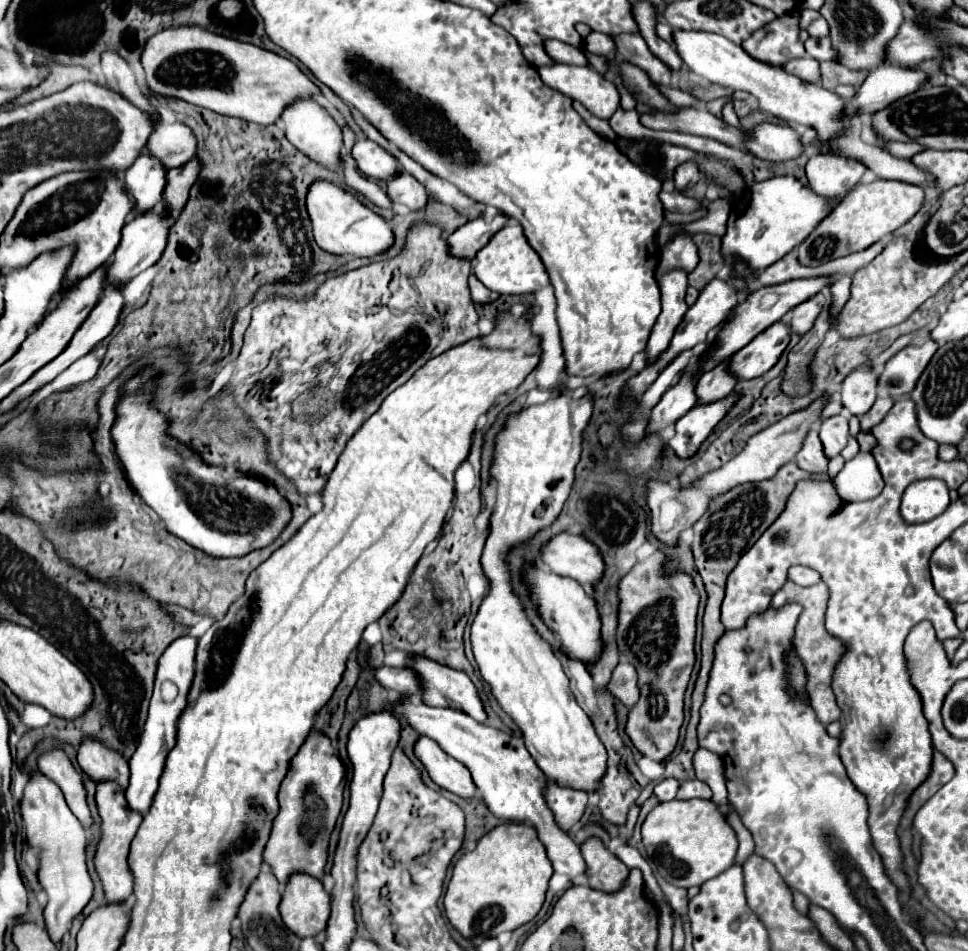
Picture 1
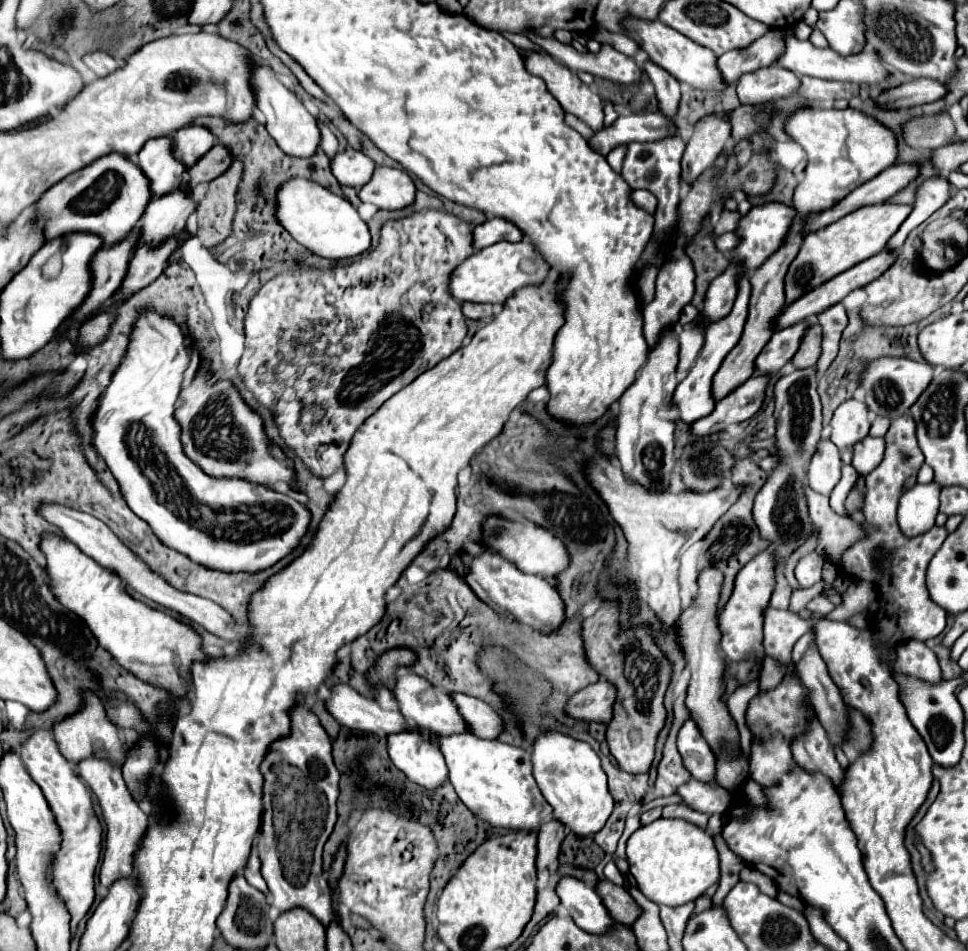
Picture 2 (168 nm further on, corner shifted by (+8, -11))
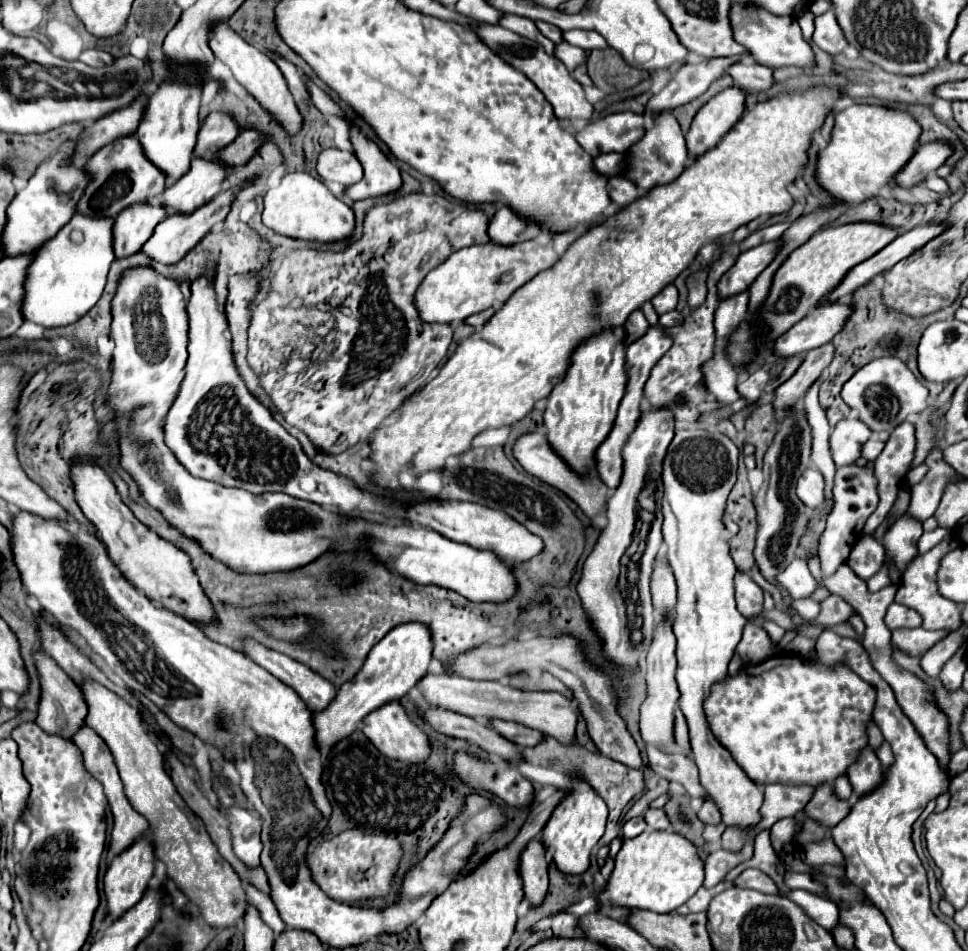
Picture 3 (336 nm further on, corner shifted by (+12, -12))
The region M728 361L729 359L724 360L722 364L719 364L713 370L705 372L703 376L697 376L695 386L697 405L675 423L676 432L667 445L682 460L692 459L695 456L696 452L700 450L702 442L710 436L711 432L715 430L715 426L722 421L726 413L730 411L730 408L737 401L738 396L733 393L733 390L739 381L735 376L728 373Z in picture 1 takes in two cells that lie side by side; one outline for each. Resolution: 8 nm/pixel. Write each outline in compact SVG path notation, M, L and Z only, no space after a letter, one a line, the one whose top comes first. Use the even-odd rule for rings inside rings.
M729 359L724 360L722 364L705 372L703 376L697 376L695 386L697 405L719 402L732 395L735 385L739 381L728 373L728 361Z
M732 393L724 400L712 404L696 405L675 423L675 434L667 443L668 447L682 460L692 459L700 450L700 445L715 430L726 413L737 401Z

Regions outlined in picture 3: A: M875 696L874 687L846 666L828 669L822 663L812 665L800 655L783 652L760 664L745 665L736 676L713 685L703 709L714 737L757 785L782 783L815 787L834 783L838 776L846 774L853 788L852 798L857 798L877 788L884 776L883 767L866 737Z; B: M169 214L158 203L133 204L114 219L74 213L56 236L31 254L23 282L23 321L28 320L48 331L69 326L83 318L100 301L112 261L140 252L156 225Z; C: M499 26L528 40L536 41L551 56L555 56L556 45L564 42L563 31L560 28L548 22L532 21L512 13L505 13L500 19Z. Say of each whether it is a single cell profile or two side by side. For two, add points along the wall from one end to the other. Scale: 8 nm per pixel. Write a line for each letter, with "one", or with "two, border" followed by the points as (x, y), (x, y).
A: two, border (867, 745), (857, 754), (845, 773)
B: two, border (113, 219), (111, 234), (112, 251), (115, 257)
C: two, border (535, 21), (537, 29), (555, 45)

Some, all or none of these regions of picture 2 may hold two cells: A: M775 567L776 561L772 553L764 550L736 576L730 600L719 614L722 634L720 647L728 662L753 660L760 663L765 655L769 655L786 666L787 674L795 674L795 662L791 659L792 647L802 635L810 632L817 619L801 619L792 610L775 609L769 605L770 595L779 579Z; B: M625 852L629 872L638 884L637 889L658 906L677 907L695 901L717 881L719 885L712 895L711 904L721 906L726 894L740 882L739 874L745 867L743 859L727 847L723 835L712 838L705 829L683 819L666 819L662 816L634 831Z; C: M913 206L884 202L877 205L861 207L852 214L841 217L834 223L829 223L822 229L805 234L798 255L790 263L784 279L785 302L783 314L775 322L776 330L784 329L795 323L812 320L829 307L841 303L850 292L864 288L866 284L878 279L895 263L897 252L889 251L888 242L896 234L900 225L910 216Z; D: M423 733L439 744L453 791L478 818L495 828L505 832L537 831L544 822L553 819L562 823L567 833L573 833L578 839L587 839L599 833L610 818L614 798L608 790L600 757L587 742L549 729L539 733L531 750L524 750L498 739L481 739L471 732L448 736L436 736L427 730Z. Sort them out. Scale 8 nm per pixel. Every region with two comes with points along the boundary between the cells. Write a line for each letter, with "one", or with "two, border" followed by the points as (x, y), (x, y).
A: two, border (768, 605), (761, 610), (762, 643), (765, 654)
B: two, border (713, 838), (712, 840), (719, 857), (719, 880)
C: two, border (886, 248), (843, 270), (786, 306)
D: two, border (531, 750), (532, 776), (541, 794), (551, 807), (552, 818)

